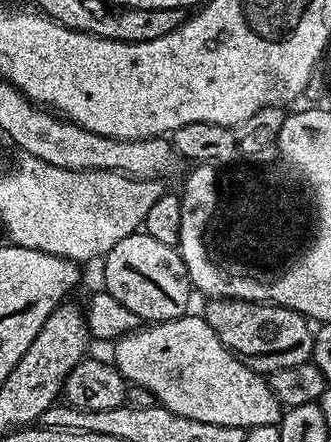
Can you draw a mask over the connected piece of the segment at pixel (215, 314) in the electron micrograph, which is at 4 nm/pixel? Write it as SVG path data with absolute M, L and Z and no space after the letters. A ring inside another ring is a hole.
M219 297L208 302L209 306L203 310L203 316L205 322L211 327L211 331L215 331L215 335L219 335L219 339L223 343L223 347L227 347L238 359L243 362L248 369L254 369L255 372L262 375L268 375L274 373L275 371L282 370L283 367L295 367L298 363L303 363L304 361L310 360L313 355L313 335L314 330L311 328L310 322L301 313L296 313L288 309L286 305L275 305L272 303L262 303L259 301L243 301L240 297Z

